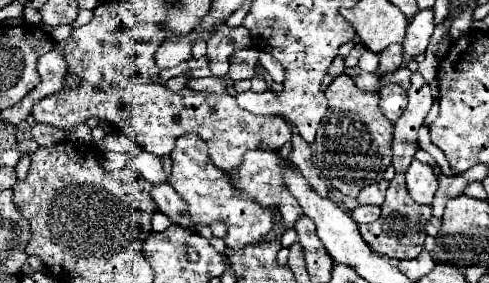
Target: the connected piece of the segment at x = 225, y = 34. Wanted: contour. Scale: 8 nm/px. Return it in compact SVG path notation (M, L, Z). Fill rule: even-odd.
M226 24L214 26L208 38L208 58L214 76L222 78L228 72L228 58L240 48L250 48L252 36L244 28L230 28Z

